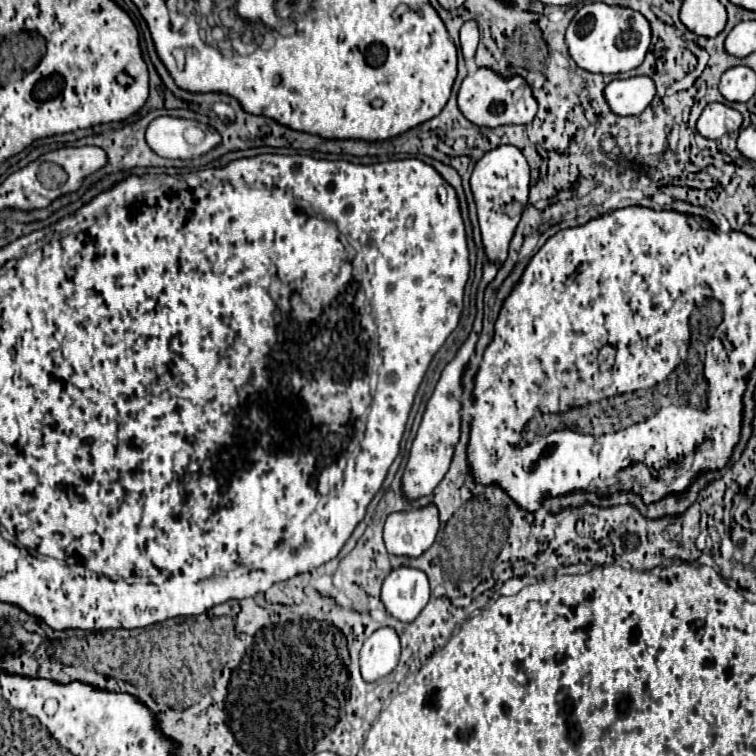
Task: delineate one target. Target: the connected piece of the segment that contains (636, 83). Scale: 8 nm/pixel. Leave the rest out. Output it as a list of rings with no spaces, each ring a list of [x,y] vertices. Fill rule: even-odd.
[[[649,77],[615,79],[603,89],[603,97],[615,115],[641,115],[655,97],[655,83]]]

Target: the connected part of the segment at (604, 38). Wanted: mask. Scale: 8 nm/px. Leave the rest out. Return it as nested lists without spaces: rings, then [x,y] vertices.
[[[605,3],[583,5],[567,27],[567,45],[571,59],[589,73],[619,75],[639,67],[651,43],[649,21],[633,9],[609,7]]]

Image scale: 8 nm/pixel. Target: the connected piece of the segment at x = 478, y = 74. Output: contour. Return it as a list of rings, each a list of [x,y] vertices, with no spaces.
[[[477,69],[469,73],[459,89],[457,105],[461,113],[475,125],[499,127],[499,125],[529,125],[537,115],[537,101],[531,95],[529,85],[521,77],[503,79],[491,69]]]

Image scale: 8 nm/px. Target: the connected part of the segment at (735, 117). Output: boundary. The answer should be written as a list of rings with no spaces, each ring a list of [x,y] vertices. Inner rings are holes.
[[[709,103],[697,121],[697,131],[707,139],[721,139],[723,135],[739,131],[741,123],[743,117],[739,111],[723,103]]]

